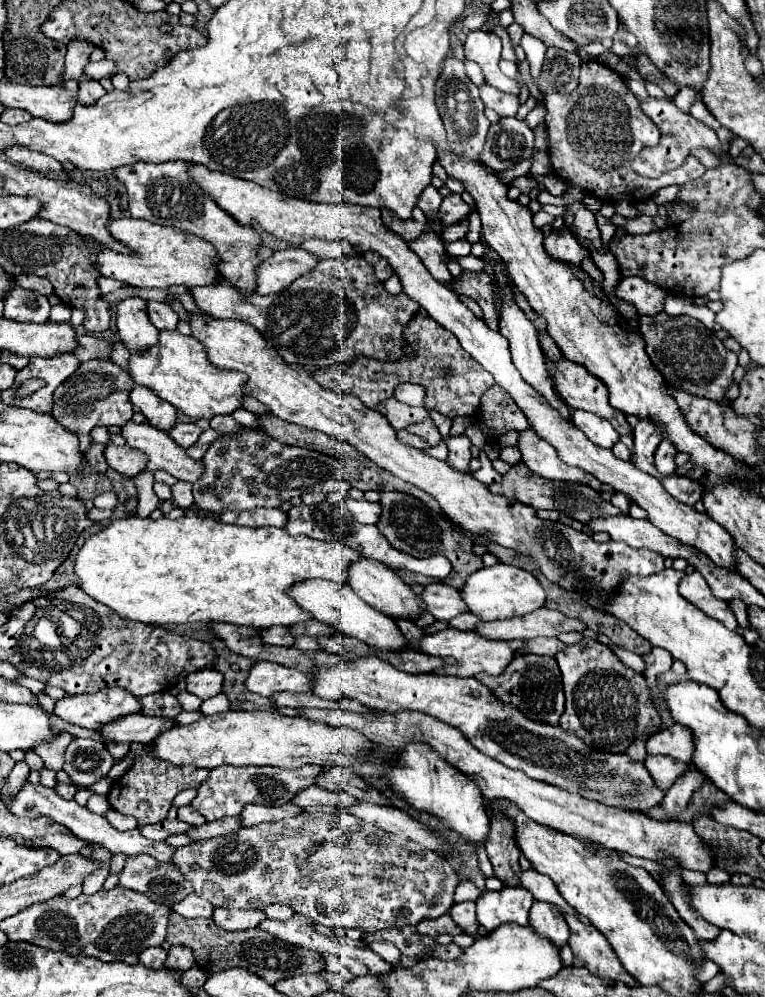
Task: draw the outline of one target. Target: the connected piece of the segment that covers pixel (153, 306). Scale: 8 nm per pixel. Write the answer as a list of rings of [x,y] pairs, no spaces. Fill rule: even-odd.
[[[147,302],[147,316],[151,320],[151,324],[159,330],[175,330],[179,316],[163,302]]]

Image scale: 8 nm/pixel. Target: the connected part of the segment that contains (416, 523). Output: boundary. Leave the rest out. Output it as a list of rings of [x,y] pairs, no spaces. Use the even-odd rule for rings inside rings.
[[[383,492],[379,504],[383,508],[383,514],[377,522],[377,528],[395,550],[405,552],[413,558],[429,558],[429,556],[435,556],[437,552],[443,554],[445,558],[449,558],[449,562],[453,564],[453,574],[443,578],[445,584],[461,590],[467,576],[483,568],[483,560],[479,556],[475,556],[471,550],[473,542],[457,526],[453,526],[449,520],[445,520],[437,512],[433,512],[421,500],[401,494],[401,492]]]

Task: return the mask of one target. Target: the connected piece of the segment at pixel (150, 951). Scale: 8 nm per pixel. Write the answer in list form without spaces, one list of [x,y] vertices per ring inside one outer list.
[[[147,948],[139,954],[139,962],[151,970],[159,970],[165,966],[167,952],[163,948]]]

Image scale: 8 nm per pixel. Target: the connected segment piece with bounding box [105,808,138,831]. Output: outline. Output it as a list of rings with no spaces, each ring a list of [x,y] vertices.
[[[112,808],[106,812],[105,817],[109,823],[119,831],[132,830],[138,827],[138,823],[135,818],[132,816],[122,815]]]

